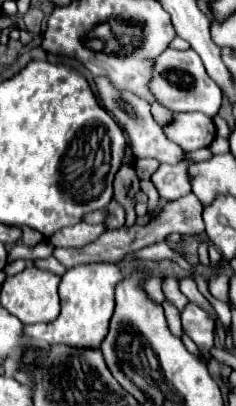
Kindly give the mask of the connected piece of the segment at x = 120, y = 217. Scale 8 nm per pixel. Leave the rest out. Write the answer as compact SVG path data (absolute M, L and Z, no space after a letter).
M114 200L108 204L108 218L106 218L106 224L108 224L110 230L124 226L124 210L122 210Z

